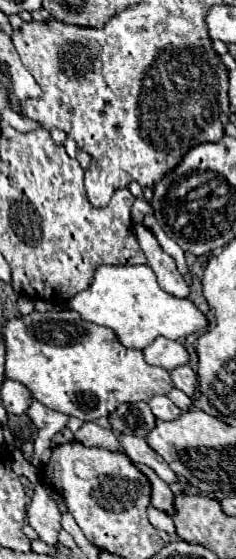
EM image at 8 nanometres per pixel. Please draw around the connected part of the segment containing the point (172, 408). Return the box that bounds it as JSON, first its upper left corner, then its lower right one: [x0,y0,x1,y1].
[149,395,181,421]

